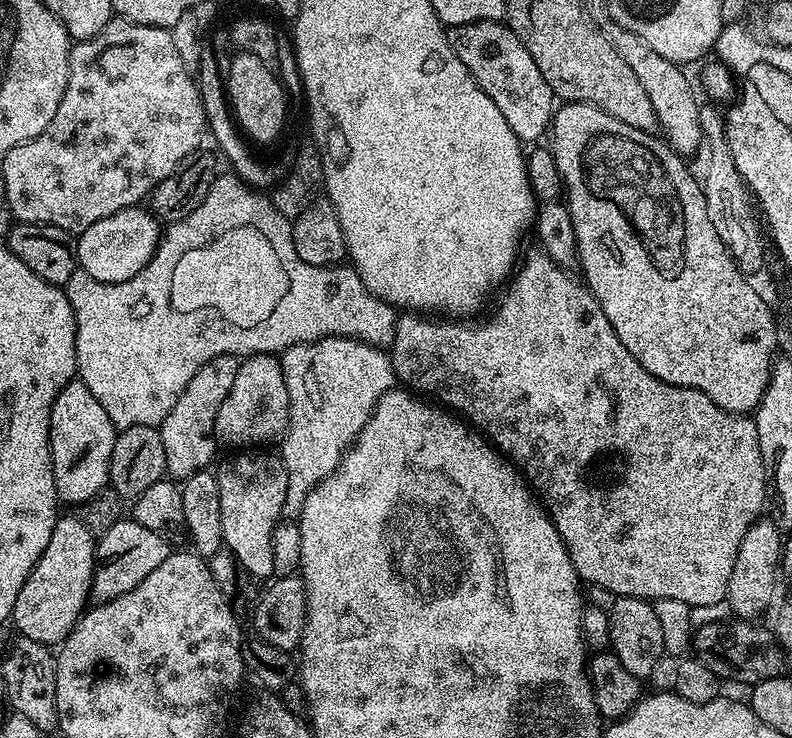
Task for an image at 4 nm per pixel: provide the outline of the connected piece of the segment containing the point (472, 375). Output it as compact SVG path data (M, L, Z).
M543 250L535 251L519 261L514 275L503 289L504 297L497 302L492 317L477 328L472 322L457 322L452 318L437 319L440 321L435 324L432 321L435 319L427 315L405 311L397 319L394 342L390 349L392 371L397 381L408 390L415 389L417 384L425 397L459 414L473 429L482 430L483 435L520 469L535 495L546 502L546 511L570 554L570 562L574 562L574 570L585 585L602 587L616 597L637 596L649 602L677 599L688 603L691 609L727 601L730 574L734 571L734 558L738 558L738 546L742 546L746 530L750 530L753 522L761 519L764 500L766 504L766 473L762 450L758 446L755 419L748 414L722 410L698 390L674 386L654 378L654 374L647 372L634 358L634 354L630 354L630 350L618 342L618 334L614 334L610 318L602 314L602 306L583 279L576 277L575 280L569 269L555 264Z

